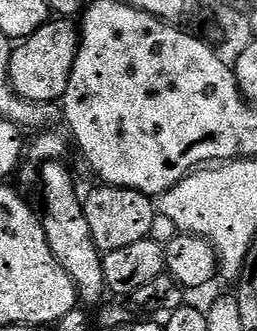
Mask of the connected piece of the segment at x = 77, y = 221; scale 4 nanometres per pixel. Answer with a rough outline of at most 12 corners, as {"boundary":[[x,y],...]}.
{"boundary":[[63,164],[41,166],[49,248],[84,307],[107,290],[81,194]]}

